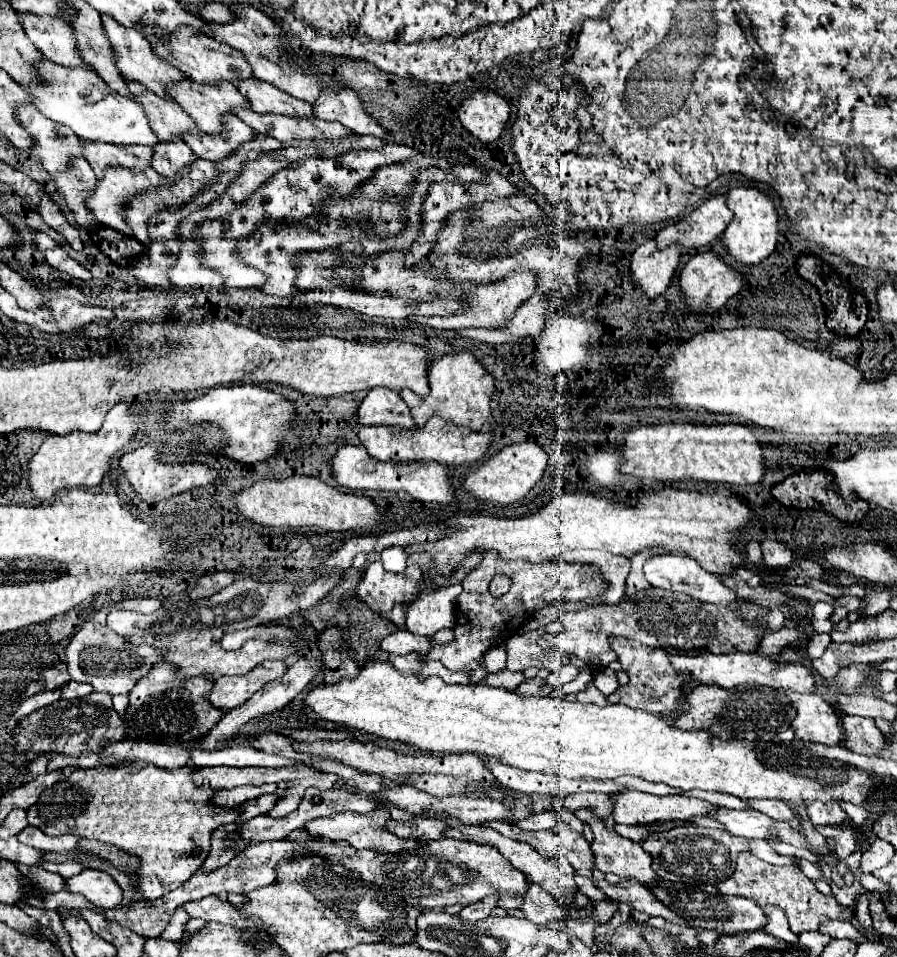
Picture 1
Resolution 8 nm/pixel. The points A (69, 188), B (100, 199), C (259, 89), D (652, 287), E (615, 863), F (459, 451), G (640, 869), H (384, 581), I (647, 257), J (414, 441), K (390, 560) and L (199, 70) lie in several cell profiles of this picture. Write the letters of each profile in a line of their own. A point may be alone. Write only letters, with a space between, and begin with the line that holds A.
A
B
C
D I
E G
F J
H
K
L

